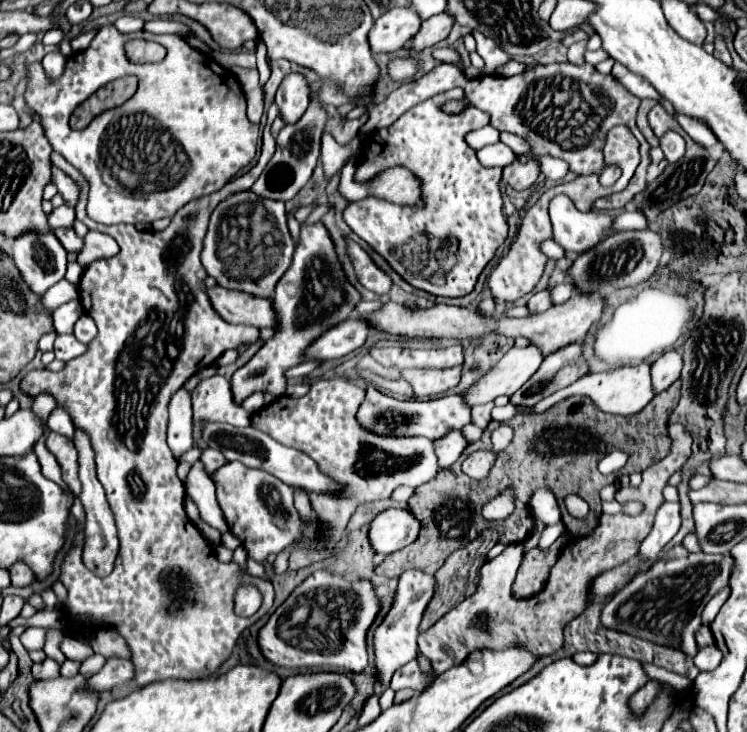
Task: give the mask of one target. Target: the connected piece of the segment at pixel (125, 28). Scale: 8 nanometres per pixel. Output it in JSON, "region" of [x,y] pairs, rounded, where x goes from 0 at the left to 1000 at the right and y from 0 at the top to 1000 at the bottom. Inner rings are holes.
{"region":[[[163,22],[153,30],[153,36],[163,44],[163,46],[174,46],[174,44],[185,44],[193,38],[193,27],[182,25],[182,22]]]}

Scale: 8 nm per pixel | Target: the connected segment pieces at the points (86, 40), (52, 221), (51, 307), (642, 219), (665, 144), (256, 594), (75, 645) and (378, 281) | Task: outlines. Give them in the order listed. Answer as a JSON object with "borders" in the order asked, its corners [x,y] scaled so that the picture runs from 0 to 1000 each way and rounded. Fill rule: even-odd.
{"borders":[[[[129,36],[126,41],[120,41],[120,44],[110,44],[107,49],[102,49],[96,57],[94,57],[94,63],[96,63],[96,71],[110,71],[110,68],[115,68],[118,63],[120,63],[120,57],[123,57],[123,52],[129,49],[129,44],[131,44],[134,38]]],[[[80,281],[80,284],[72,284],[72,290],[64,295],[64,306],[67,306],[67,311],[96,309],[96,306],[99,306],[99,301],[102,301],[99,284],[88,284],[88,281]]],[[[80,383],[78,388],[62,396],[62,402],[56,404],[56,418],[64,429],[70,429],[78,418],[83,418],[86,413],[94,413],[96,407],[104,407],[102,391],[94,388],[91,383]]],[[[843,287],[843,290],[830,290],[825,295],[825,306],[822,311],[830,317],[830,314],[859,314],[859,311],[867,311],[867,301],[865,295],[859,295],[857,287]]],[[[892,180],[892,183],[884,189],[884,202],[889,205],[894,224],[902,224],[902,221],[908,221],[908,219],[916,213],[916,208],[918,208],[918,194],[916,194],[916,189],[913,189],[910,183],[905,183],[905,180]]],[[[321,798],[313,811],[313,833],[319,842],[337,842],[351,828],[351,811],[340,798]]],[[[86,872],[86,874],[80,877],[80,888],[83,888],[86,896],[94,899],[94,902],[112,902],[112,899],[118,899],[120,893],[126,893],[126,888],[123,888],[120,883],[110,880],[110,877],[102,874],[102,872]]],[[[463,325],[463,344],[474,361],[477,380],[487,393],[503,402],[517,402],[525,393],[525,383],[495,355],[495,350],[471,325]]]]}

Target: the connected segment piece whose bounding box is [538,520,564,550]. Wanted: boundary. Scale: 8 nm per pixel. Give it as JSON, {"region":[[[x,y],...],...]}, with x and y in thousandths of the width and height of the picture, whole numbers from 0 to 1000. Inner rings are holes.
{"region":[[[750,710],[747,716],[742,716],[742,719],[731,719],[731,724],[728,724],[726,735],[723,735],[720,749],[731,751],[736,743],[742,743],[742,740],[744,740],[744,735],[752,730],[752,724],[755,724],[755,713],[752,713],[752,710]]]}

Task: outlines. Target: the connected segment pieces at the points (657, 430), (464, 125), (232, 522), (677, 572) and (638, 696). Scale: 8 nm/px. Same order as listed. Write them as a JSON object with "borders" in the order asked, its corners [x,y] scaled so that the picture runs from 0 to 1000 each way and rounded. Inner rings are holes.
{"borders":[[[[905,519],[894,533],[884,536],[876,541],[867,555],[854,563],[851,568],[822,568],[803,563],[798,552],[787,541],[771,541],[760,549],[750,549],[739,555],[736,560],[726,566],[696,566],[683,571],[677,579],[688,585],[688,601],[683,609],[672,617],[667,617],[664,634],[656,642],[653,653],[648,656],[632,656],[624,650],[616,637],[627,626],[629,617],[640,612],[659,615],[656,593],[664,585],[664,577],[659,577],[645,601],[629,607],[618,623],[597,642],[589,642],[581,656],[573,661],[565,661],[557,667],[554,678],[546,683],[549,697],[560,705],[565,716],[565,727],[557,740],[549,746],[522,757],[506,776],[503,784],[519,787],[519,790],[533,790],[538,781],[552,779],[552,776],[568,776],[570,781],[586,781],[597,762],[627,743],[627,735],[635,738],[640,727],[648,721],[656,721],[659,713],[648,710],[645,705],[645,691],[675,672],[677,667],[688,669],[688,683],[691,683],[691,697],[669,713],[661,713],[661,721],[669,727],[669,740],[675,743],[693,743],[701,735],[707,735],[715,724],[712,716],[712,702],[707,699],[707,678],[723,664],[736,664],[744,672],[747,683],[755,683],[760,675],[774,675],[790,689],[790,699],[782,710],[768,708],[768,732],[784,732],[790,721],[798,719],[798,710],[806,702],[806,683],[803,683],[803,669],[814,661],[822,661],[833,648],[849,648],[849,645],[862,645],[867,637],[876,631],[886,628],[897,617],[897,596],[894,596],[894,568],[905,557],[910,546],[910,527],[913,522]],[[819,612],[830,612],[841,620],[838,637],[819,650],[809,650],[801,645],[801,631],[809,626],[809,620]]],[[[616,120],[589,126],[570,139],[541,153],[527,169],[509,178],[501,189],[498,213],[490,213],[490,202],[485,208],[482,224],[477,230],[477,249],[495,249],[509,235],[541,227],[560,246],[565,260],[568,281],[546,281],[546,279],[525,279],[506,268],[493,268],[469,279],[461,287],[461,303],[487,328],[493,331],[517,358],[533,372],[546,388],[562,393],[578,404],[613,407],[624,404],[635,396],[635,388],[648,369],[648,363],[659,355],[667,336],[680,322],[680,303],[672,292],[672,262],[669,243],[672,230],[651,230],[640,221],[637,205],[632,205],[621,186],[637,175],[645,175],[656,167],[656,158],[640,148],[624,148],[618,156],[600,158],[589,150],[592,137],[613,137],[621,126]],[[560,320],[576,320],[589,328],[600,328],[602,322],[613,325],[613,347],[610,363],[597,374],[597,388],[584,391],[565,380],[552,380],[535,355],[527,352],[527,344],[535,342],[549,325]]],[[[305,631],[297,639],[292,639],[286,648],[286,658],[289,658],[292,689],[300,699],[308,727],[332,751],[332,760],[355,775],[360,787],[365,786],[367,780],[364,770],[355,766],[359,757],[375,757],[399,735],[407,735],[402,743],[402,776],[410,776],[426,765],[434,765],[434,762],[426,762],[423,751],[418,751],[418,740],[423,738],[426,727],[423,721],[418,724],[418,719],[404,716],[402,702],[394,694],[394,669],[386,661],[361,650],[353,642],[340,642],[321,631]]],[[[905,746],[889,765],[876,768],[873,776],[851,787],[811,825],[806,852],[814,858],[833,858],[835,863],[846,863],[846,869],[878,880],[900,880],[900,885],[932,896],[932,863],[940,858],[940,833],[945,822],[975,798],[977,784],[977,757],[926,757],[916,746]]],[[[870,929],[865,937],[859,937],[846,954],[843,954],[843,959],[841,959],[841,964],[843,964],[843,970],[851,975],[851,978],[859,978],[862,973],[865,973],[865,967],[876,959],[876,954],[881,951],[881,945],[884,945],[884,932],[878,932],[878,929]]]]}

